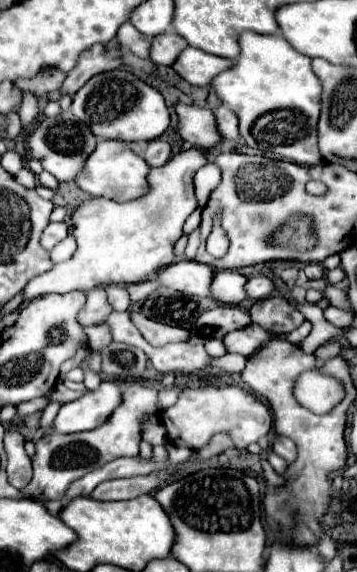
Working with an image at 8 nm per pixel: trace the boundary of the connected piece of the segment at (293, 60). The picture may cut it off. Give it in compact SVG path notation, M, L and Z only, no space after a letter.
M243 32L239 36L239 44L241 44L241 54L235 60L235 66L229 68L227 72L221 72L213 80L213 90L217 92L219 100L229 104L233 112L239 116L239 130L247 146L257 148L259 144L259 150L281 156L295 164L305 164L305 166L321 164L323 158L319 156L319 150L317 150L317 122L321 114L321 92L323 90L321 90L321 80L311 68L311 58L297 52L279 34L263 36L263 34Z

